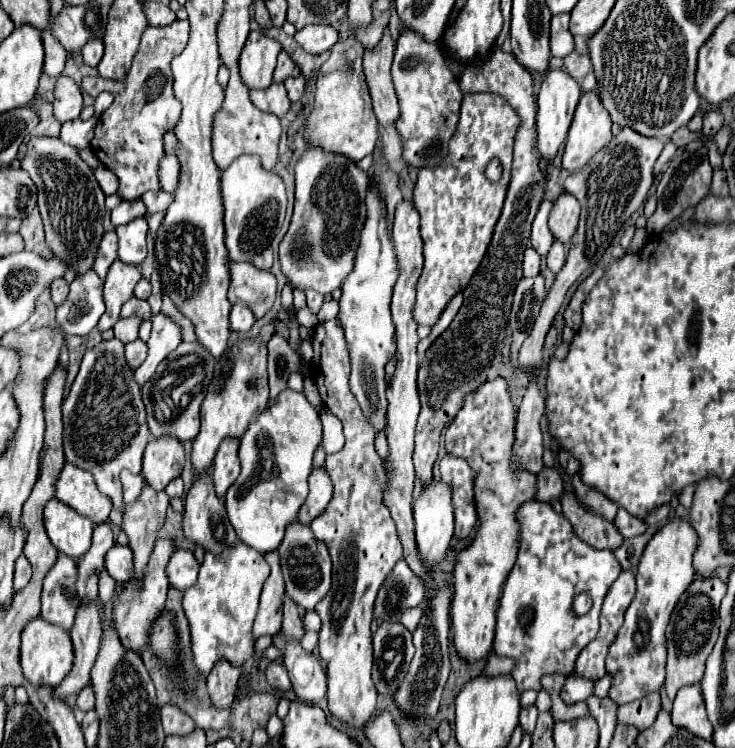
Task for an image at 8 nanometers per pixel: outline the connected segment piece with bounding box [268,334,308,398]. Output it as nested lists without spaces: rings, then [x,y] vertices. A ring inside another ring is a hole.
[[[274,334],[268,340],[268,376],[270,376],[270,398],[276,398],[286,388],[286,380],[292,372],[300,372],[308,376],[308,372],[300,366],[298,354],[290,348],[288,340],[280,334]]]

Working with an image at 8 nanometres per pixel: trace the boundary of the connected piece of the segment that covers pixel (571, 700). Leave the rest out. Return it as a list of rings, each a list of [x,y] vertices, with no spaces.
[[[568,676],[564,686],[562,686],[562,692],[560,692],[560,698],[564,700],[564,704],[576,704],[576,702],[584,702],[592,696],[592,686],[594,682],[588,682],[584,678],[574,678],[574,676]]]

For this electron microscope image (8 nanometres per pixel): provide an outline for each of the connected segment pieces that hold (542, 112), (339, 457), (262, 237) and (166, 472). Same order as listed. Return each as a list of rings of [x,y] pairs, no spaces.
[[[548,70],[544,74],[544,80],[538,92],[538,110],[536,110],[536,150],[538,150],[538,158],[544,160],[546,164],[550,164],[556,158],[558,148],[566,140],[580,94],[582,92],[578,82],[572,76],[568,76],[564,70]]]
[[[336,320],[324,322],[324,324],[316,326],[312,344],[314,344],[314,358],[312,358],[314,380],[320,388],[320,394],[322,394],[322,400],[324,400],[326,408],[342,420],[344,436],[346,436],[344,448],[336,454],[326,456],[326,466],[328,466],[330,478],[334,482],[334,496],[328,502],[328,506],[324,508],[324,512],[320,516],[316,516],[310,524],[314,534],[320,534],[320,538],[328,544],[328,550],[332,554],[332,564],[334,564],[330,592],[316,606],[316,612],[322,618],[318,650],[320,650],[322,662],[326,664],[328,710],[330,710],[330,714],[334,718],[354,726],[354,728],[364,730],[364,726],[376,714],[376,698],[378,698],[376,686],[372,684],[372,678],[370,678],[370,670],[372,670],[370,622],[372,622],[372,614],[374,614],[374,600],[376,600],[376,594],[378,594],[384,578],[394,568],[394,564],[404,558],[404,554],[402,554],[400,536],[396,532],[390,510],[382,500],[382,490],[386,486],[386,478],[378,478],[380,472],[382,472],[382,466],[380,466],[380,456],[376,454],[376,446],[374,446],[376,430],[368,422],[368,418],[362,414],[362,410],[358,406],[358,400],[350,392],[350,384],[348,384],[350,356],[348,356],[348,348],[346,348],[346,342],[344,342],[344,332],[340,330],[340,326],[336,326]]]
[[[240,156],[220,176],[220,190],[224,202],[224,228],[226,248],[232,260],[252,262],[256,254],[270,246],[276,232],[284,222],[286,188],[280,176],[260,166],[258,158]]]
[[[160,436],[148,442],[142,476],[154,490],[164,490],[172,478],[182,474],[182,468],[184,444],[176,436]]]

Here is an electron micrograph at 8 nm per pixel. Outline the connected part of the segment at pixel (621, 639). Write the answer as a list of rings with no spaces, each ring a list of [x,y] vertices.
[[[675,518],[661,527],[646,544],[644,554],[640,558],[638,570],[636,570],[636,596],[626,610],[624,626],[618,632],[618,638],[612,642],[608,658],[606,658],[606,670],[612,676],[610,686],[610,698],[616,704],[630,704],[638,698],[644,698],[650,692],[658,692],[664,684],[664,666],[666,666],[666,636],[664,630],[670,622],[670,614],[680,598],[680,594],[690,586],[694,580],[692,570],[692,550],[696,550],[696,534],[692,534],[692,526],[689,522]]]

